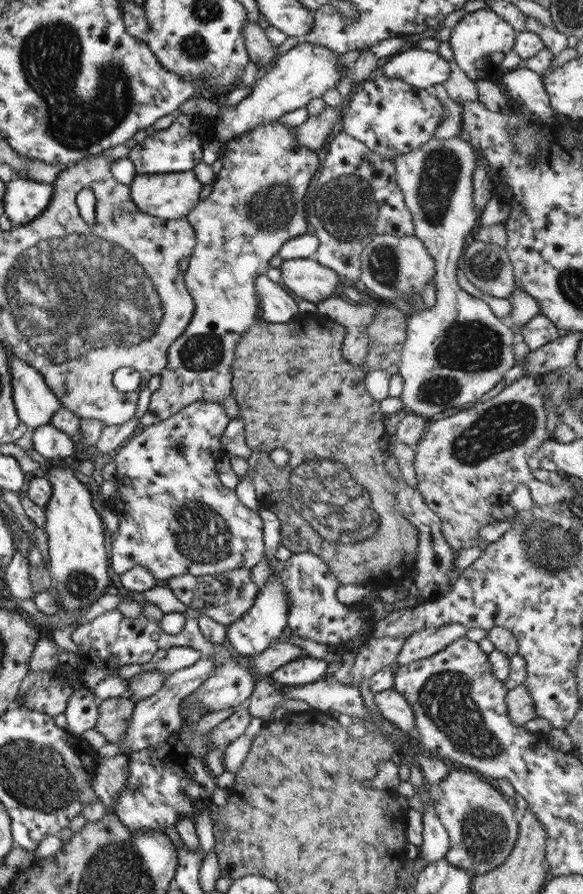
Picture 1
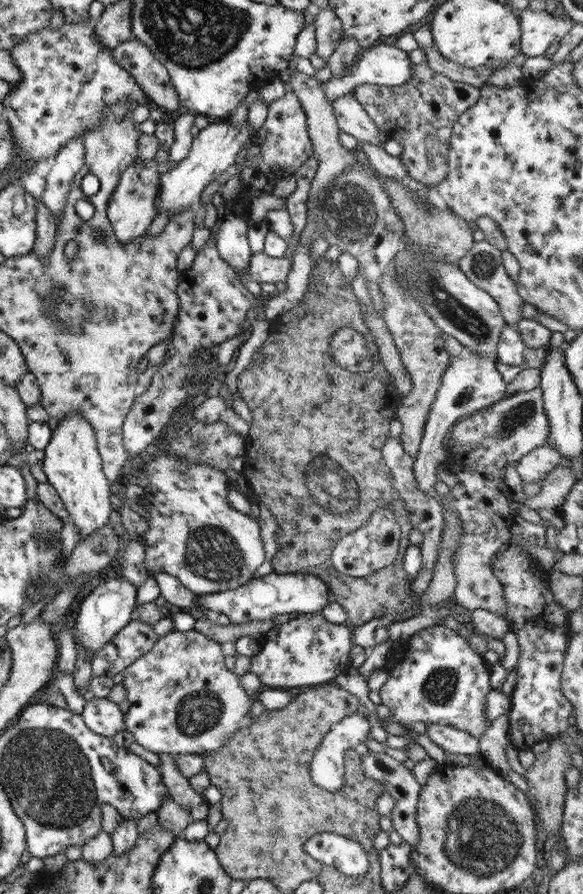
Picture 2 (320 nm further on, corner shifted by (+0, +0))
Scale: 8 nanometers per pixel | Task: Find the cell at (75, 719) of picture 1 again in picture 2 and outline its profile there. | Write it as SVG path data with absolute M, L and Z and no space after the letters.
M106 697L87 700L80 717L89 731L101 736L113 738L114 734L124 730L124 714Z

